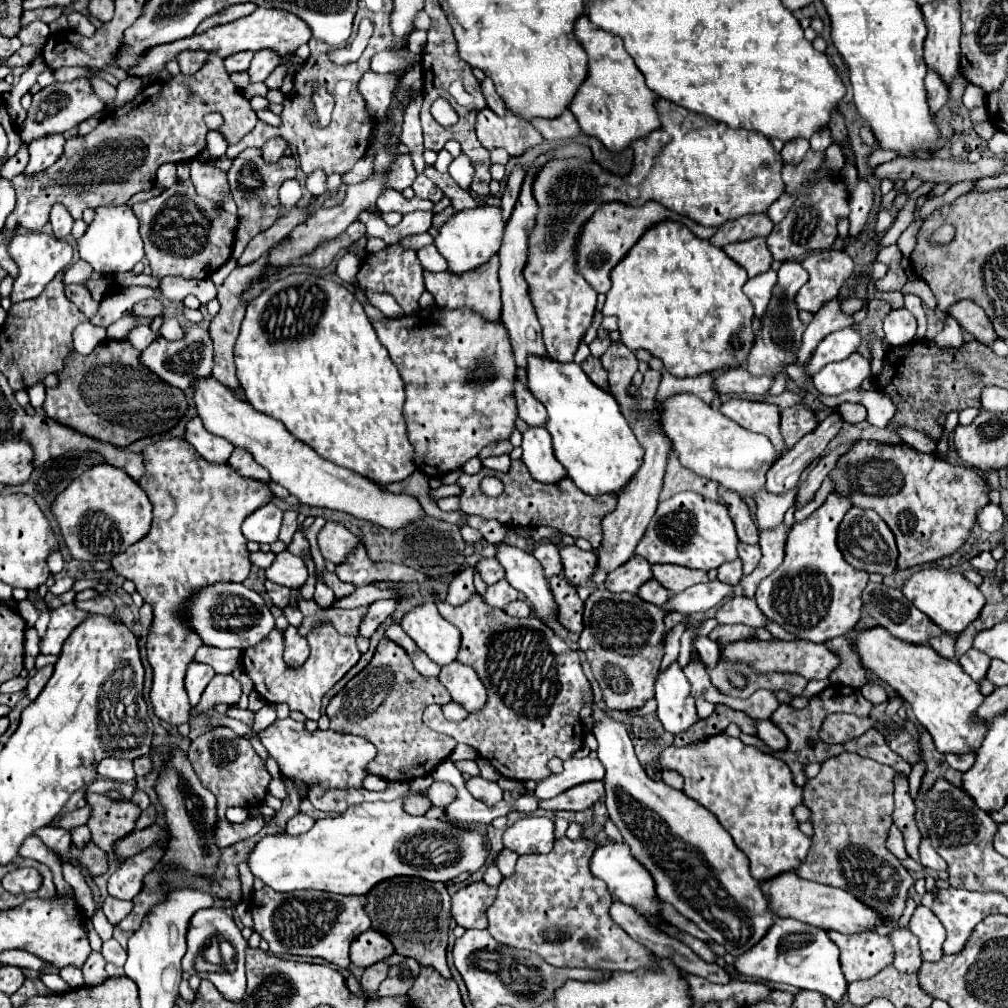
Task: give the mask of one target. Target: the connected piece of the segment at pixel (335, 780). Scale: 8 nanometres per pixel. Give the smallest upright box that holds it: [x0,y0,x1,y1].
[257,718,377,788]

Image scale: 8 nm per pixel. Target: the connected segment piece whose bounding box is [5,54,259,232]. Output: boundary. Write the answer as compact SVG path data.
M209 54L197 74L175 74L167 82L157 80L149 84L123 108L109 112L93 132L67 140L63 156L49 170L31 178L25 174L13 178L17 206L5 226L9 230L19 226L37 232L47 224L51 206L57 202L65 204L75 220L81 218L85 208L127 204L133 194L149 190L155 184L155 172L161 164L187 162L201 154L209 132L203 116L209 112L223 116L221 134L227 144L237 144L259 120L239 88L229 80L223 60L217 54Z

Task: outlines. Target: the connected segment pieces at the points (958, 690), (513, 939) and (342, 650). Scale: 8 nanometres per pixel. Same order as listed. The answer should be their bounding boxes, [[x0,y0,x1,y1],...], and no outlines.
[[853,626,987,754],[487,836,653,972],[243,620,361,722]]

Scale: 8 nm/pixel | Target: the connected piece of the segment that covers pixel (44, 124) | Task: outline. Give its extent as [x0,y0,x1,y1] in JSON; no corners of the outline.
[19,78,103,146]

